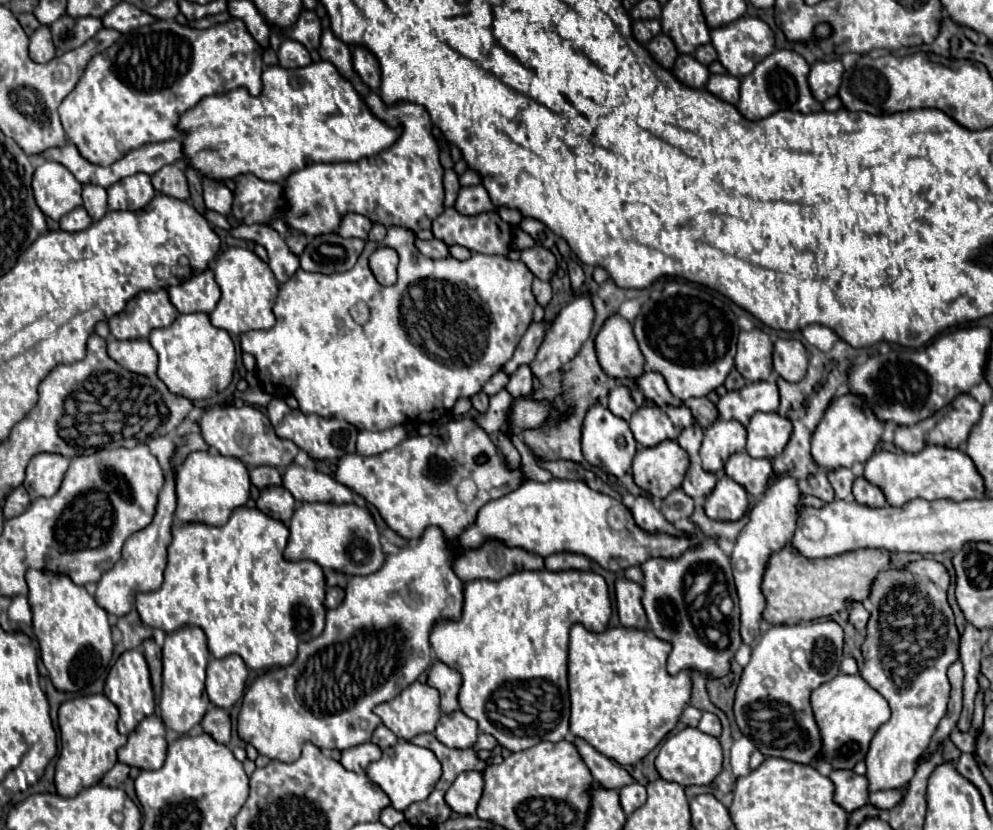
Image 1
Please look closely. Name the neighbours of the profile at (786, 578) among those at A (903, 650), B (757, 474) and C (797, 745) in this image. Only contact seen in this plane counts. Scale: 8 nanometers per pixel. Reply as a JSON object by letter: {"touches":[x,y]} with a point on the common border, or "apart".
{"A":{"touches":[875,578]},"B":"apart","C":{"touches":[800,621]}}

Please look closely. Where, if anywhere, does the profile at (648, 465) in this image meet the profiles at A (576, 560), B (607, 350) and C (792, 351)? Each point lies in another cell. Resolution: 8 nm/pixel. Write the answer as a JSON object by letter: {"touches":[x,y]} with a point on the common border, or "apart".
{"A":"apart","B":"apart","C":"apart"}

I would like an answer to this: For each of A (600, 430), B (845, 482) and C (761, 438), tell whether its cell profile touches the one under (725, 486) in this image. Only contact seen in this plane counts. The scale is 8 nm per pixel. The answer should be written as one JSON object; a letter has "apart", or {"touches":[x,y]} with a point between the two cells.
{"A":"apart","B":"apart","C":"apart"}

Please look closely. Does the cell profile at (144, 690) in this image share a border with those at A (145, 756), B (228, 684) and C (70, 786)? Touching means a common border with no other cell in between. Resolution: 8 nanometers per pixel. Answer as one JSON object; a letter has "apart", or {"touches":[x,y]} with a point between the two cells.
{"A":{"touches":[139,722]},"B":"apart","C":{"touches":[118,714]}}

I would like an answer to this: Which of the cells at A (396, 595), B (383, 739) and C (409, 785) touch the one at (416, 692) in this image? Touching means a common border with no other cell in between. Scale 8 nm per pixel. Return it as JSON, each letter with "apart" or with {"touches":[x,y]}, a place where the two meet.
{"A":{"touches":[390,700]},"B":{"touches":[390,730]},"C":{"touches":[405,740]}}

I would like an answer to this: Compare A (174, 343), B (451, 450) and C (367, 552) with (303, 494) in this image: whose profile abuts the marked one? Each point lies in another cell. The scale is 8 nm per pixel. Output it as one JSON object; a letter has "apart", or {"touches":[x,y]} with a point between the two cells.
{"A":"apart","B":{"touches":[342,484]},"C":{"touches":[325,502]}}

